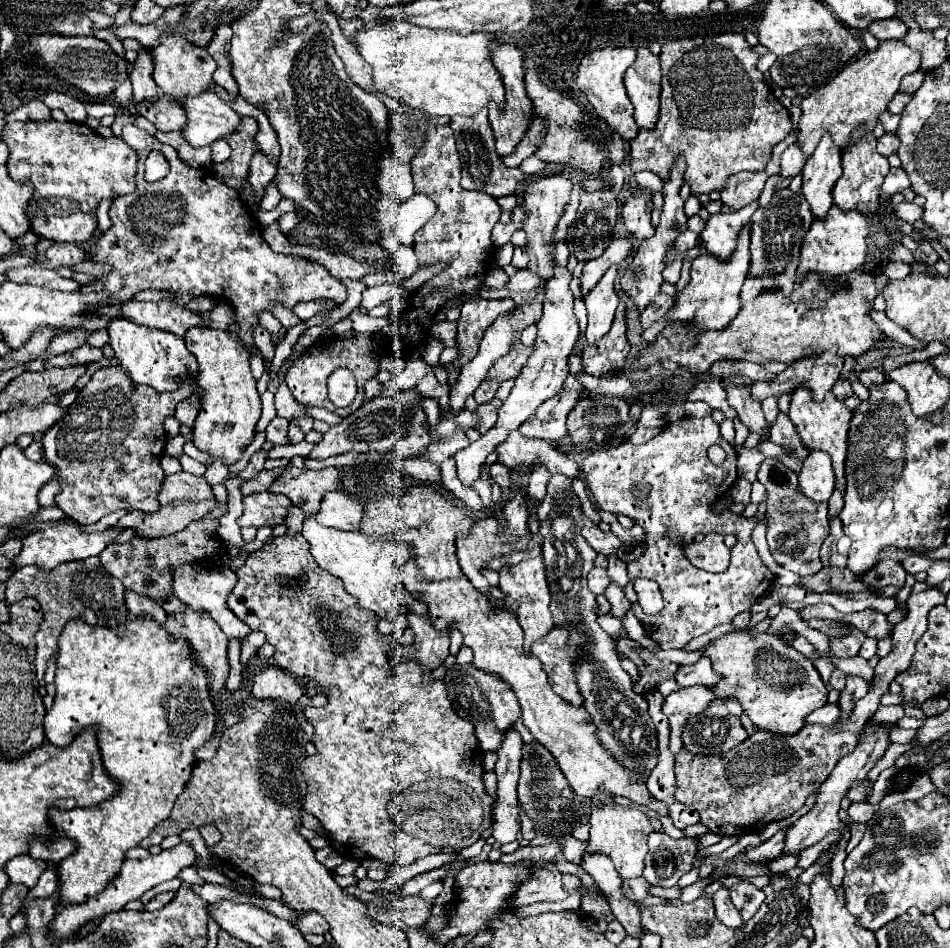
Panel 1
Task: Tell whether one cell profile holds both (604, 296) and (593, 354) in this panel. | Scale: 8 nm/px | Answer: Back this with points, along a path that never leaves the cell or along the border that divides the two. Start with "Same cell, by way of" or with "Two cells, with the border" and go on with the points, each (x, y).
Two cells, with the border (588, 344), (597, 343), (603, 336), (606, 336), (608, 334), (608, 331), (610, 331), (614, 320), (614, 315), (617, 306), (620, 302)

